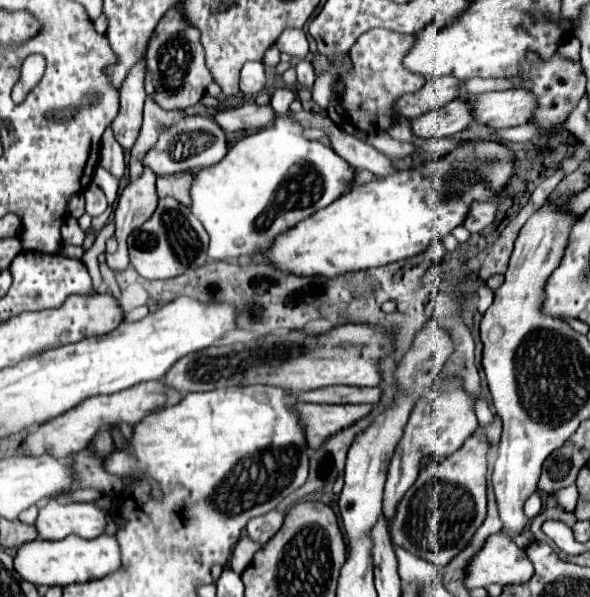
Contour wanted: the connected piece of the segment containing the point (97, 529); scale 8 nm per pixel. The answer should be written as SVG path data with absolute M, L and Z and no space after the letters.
M48 501L36 519L36 529L42 539L64 539L66 535L78 535L94 539L104 533L108 525L108 511L96 503L58 503Z

